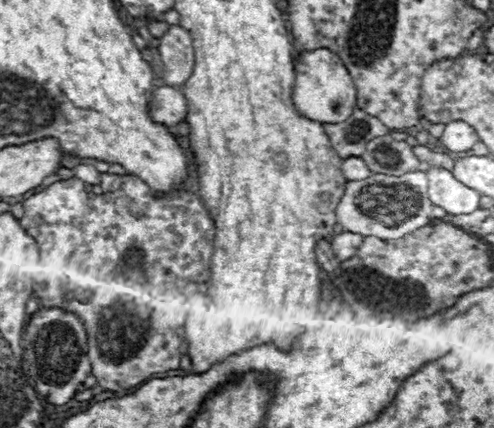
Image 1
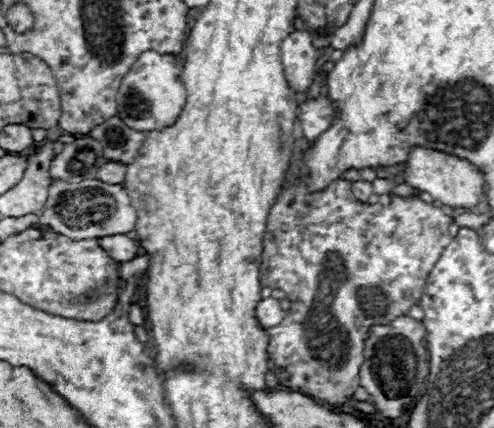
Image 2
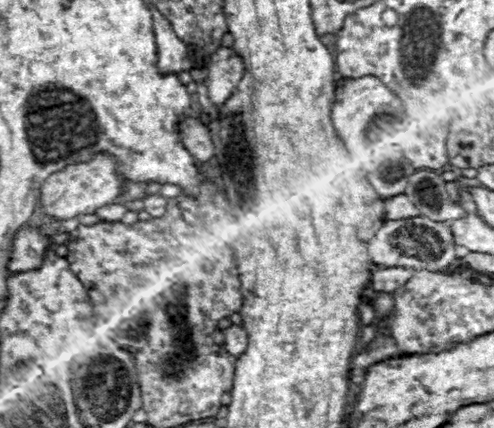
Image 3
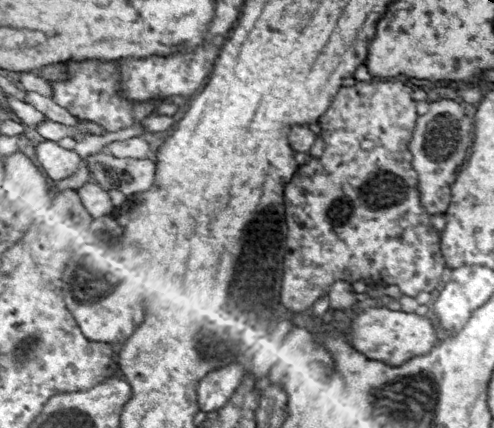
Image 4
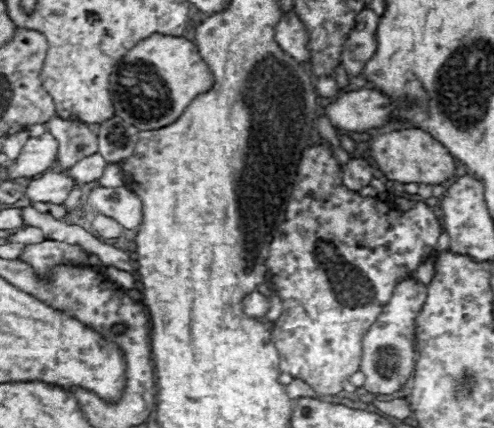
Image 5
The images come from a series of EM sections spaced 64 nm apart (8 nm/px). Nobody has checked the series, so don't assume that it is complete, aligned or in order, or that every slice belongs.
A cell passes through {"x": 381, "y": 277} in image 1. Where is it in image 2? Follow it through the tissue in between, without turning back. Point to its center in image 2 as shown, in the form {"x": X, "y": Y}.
{"x": 77, "y": 280}

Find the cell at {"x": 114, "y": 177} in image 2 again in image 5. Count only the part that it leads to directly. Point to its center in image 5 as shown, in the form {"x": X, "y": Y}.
{"x": 89, "y": 169}

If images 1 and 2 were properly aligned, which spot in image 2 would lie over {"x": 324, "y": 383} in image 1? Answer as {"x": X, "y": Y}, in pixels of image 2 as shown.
{"x": 127, "y": 393}

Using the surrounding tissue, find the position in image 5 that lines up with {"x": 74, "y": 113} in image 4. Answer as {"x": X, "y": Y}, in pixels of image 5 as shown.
{"x": 41, "y": 242}

